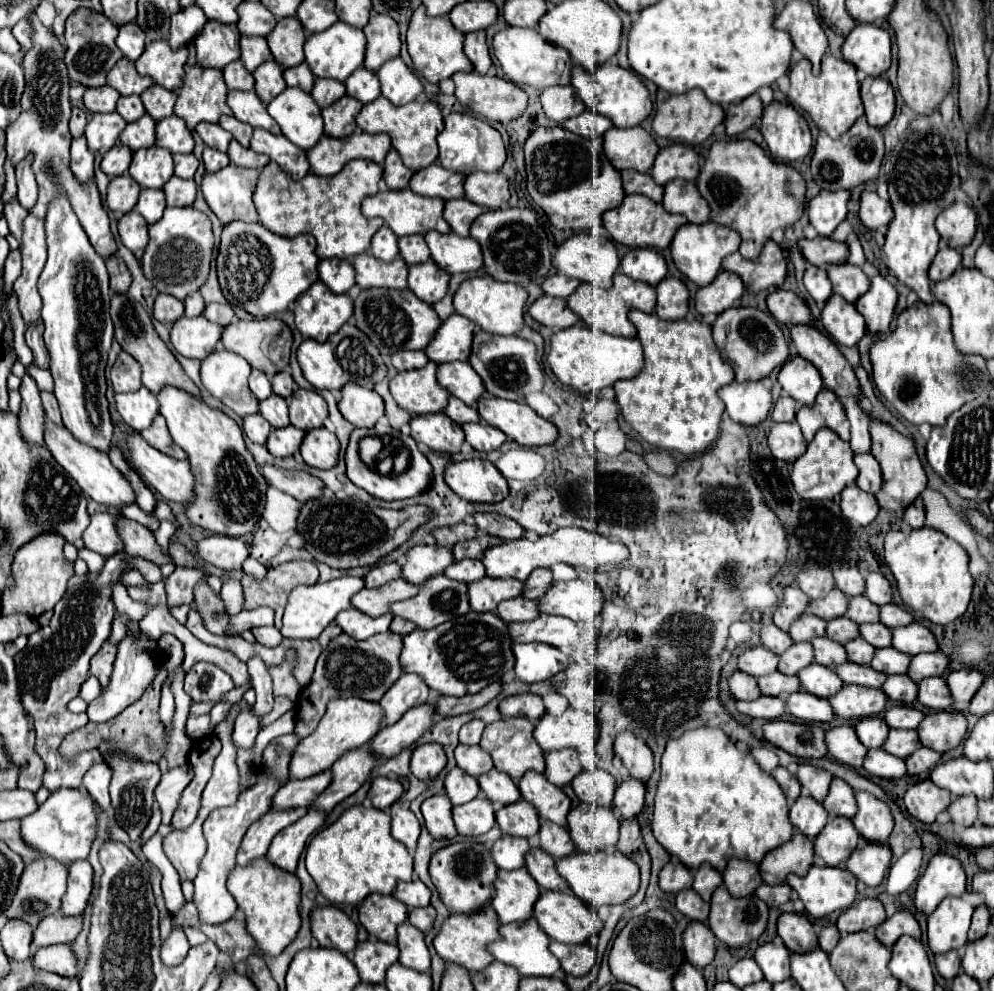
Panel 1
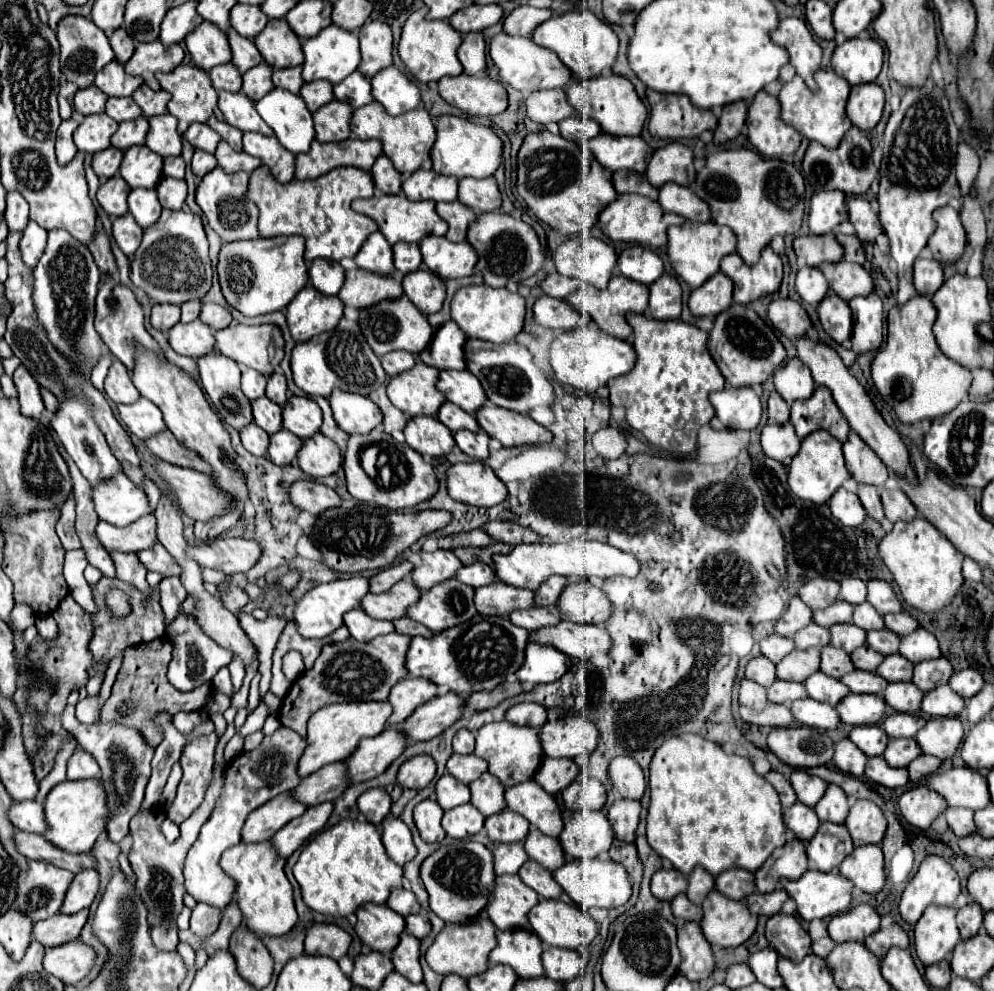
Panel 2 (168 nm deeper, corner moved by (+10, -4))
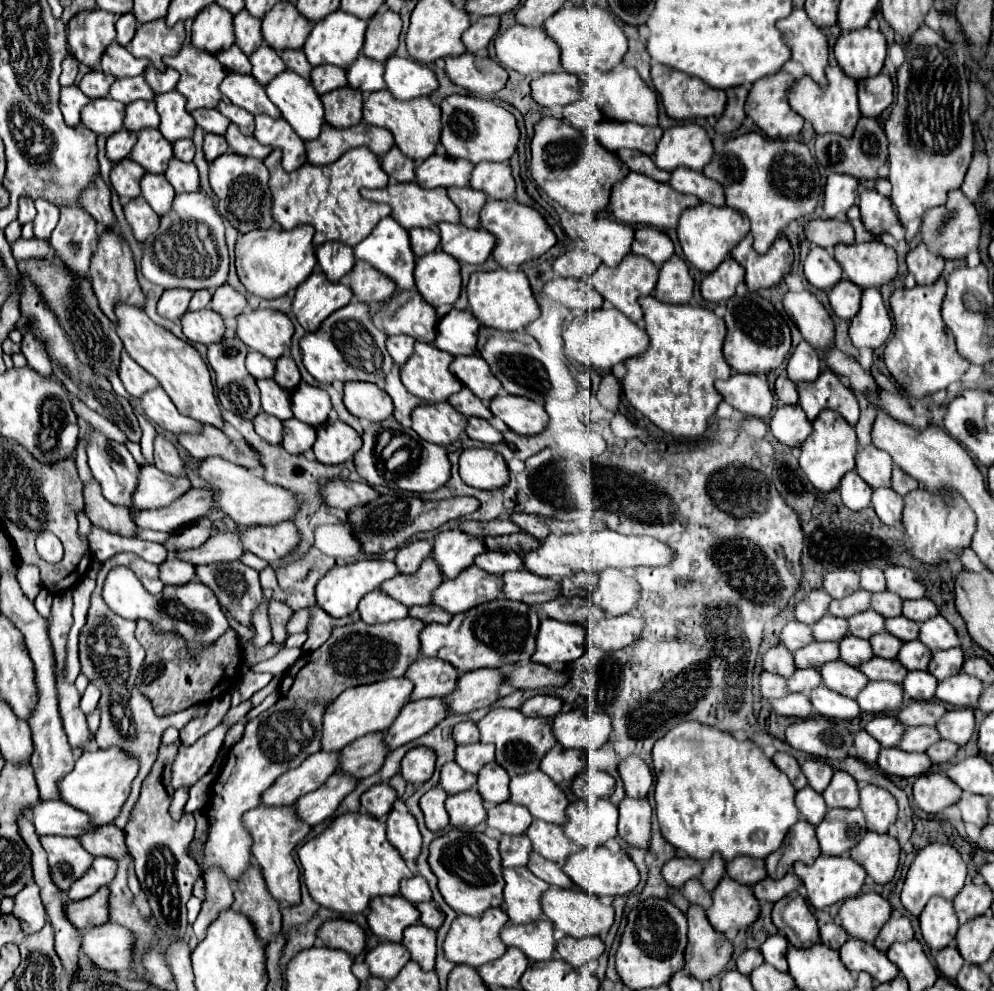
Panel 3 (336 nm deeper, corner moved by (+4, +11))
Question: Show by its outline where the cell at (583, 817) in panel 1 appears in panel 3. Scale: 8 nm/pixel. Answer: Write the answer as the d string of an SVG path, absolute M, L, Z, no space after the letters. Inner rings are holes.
M600 798L596 802L576 800L566 808L566 824L564 834L578 846L596 848L604 846L610 838L614 838L618 824L618 808Z

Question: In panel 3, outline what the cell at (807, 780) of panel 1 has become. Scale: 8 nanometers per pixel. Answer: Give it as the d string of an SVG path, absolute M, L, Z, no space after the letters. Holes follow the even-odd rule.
M810 758L802 764L802 772L808 778L810 788L816 792L824 792L824 788L830 784L832 774L834 774L834 770L830 768L830 764L826 760L814 760L814 758Z

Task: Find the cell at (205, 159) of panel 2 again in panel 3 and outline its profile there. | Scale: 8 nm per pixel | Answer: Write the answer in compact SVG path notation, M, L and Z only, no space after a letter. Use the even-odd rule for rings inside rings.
M206 134L204 136L204 154L206 154L208 162L216 160L226 150L228 150L228 144L226 144L224 136L218 136L218 134Z

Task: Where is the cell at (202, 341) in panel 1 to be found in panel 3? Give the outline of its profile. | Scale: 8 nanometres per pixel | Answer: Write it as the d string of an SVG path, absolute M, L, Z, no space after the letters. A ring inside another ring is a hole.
M204 308L198 312L186 312L182 316L182 332L190 342L212 344L220 342L224 336L224 322L218 312L212 308Z

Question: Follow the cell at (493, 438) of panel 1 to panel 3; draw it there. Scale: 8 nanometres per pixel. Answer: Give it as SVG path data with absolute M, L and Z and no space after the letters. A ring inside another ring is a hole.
M468 418L466 434L472 440L484 442L484 444L498 444L498 442L502 442L502 434L498 430L494 430L490 426L490 422L484 420L484 418Z

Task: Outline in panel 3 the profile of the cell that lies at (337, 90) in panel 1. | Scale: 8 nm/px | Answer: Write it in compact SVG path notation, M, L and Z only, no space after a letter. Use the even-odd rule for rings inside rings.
M316 66L316 68L312 68L310 82L312 82L312 86L316 88L318 94L332 92L332 90L348 84L346 72L342 68L336 68L336 66Z

